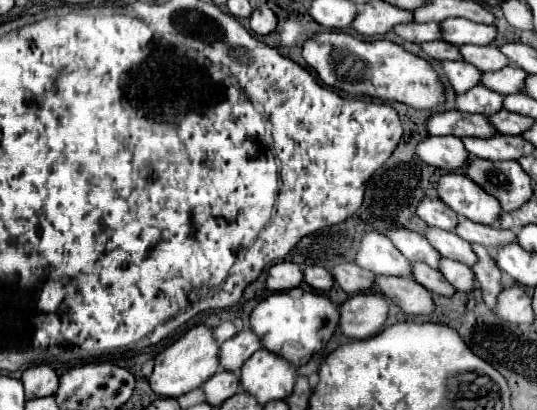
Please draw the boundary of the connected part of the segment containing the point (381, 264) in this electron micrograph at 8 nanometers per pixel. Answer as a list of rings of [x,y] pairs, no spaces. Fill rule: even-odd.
[[[368,232],[362,238],[362,248],[358,250],[356,264],[378,276],[412,276],[412,262],[402,256],[402,252],[390,242],[388,236],[378,232]]]

